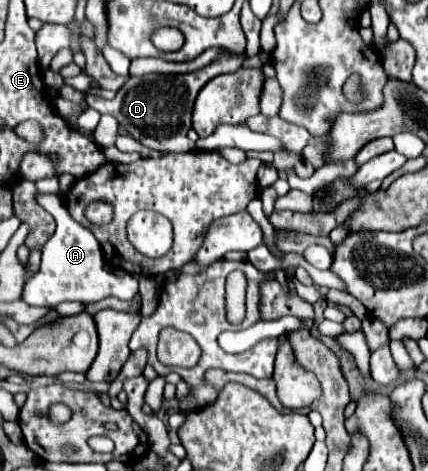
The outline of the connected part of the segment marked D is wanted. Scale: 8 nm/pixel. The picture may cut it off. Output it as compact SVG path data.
M224 50L216 60L212 60L202 70L190 74L170 74L170 76L162 76L162 74L146 74L140 78L130 76L124 88L116 92L114 100L104 100L98 96L86 96L86 100L88 106L98 110L100 114L114 116L120 128L132 138L136 138L140 144L160 152L190 152L194 150L194 142L190 142L186 134L192 128L192 108L198 92L214 76L238 70L244 64L244 60L246 60L244 52L238 54Z

